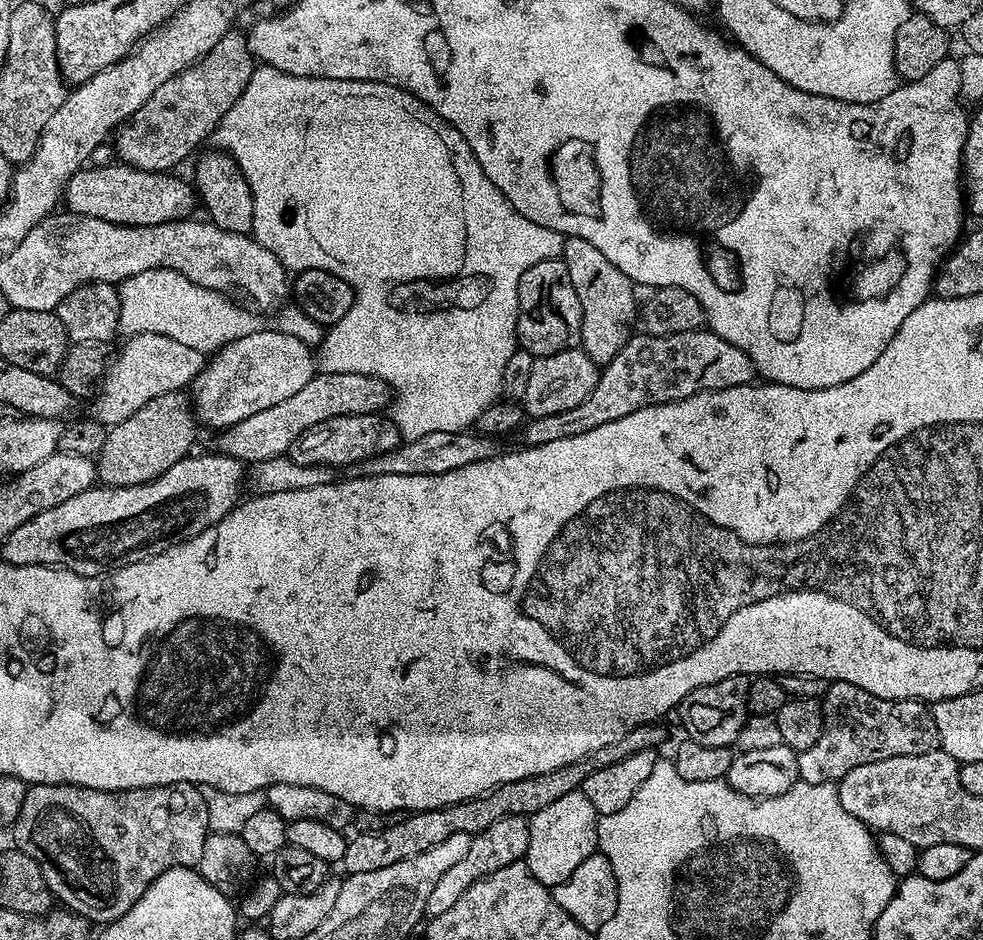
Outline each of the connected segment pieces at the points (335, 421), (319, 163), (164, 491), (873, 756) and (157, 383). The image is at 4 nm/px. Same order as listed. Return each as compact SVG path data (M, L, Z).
M378 412L350 414L318 422L318 426L310 426L306 434L298 434L298 438L294 438L286 454L302 466L326 464L339 470L343 464L358 466L363 460L369 460L378 454L386 454L397 448L400 443L402 437L398 426L394 426L394 422L387 415Z
M269 64L253 67L252 77L242 92L242 98L226 110L222 122L210 137L217 149L223 150L236 159L236 165L247 178L254 198L254 232L257 237L266 238L269 248L273 249L280 261L290 265L293 273L306 270L326 270L342 278L356 289L356 301L368 304L368 312L376 312L373 329L382 330L384 336L376 338L376 372L374 378L384 376L424 376L424 392L440 392L440 432L463 432L471 429L476 420L486 410L486 406L495 404L502 396L500 372L506 370L510 354L518 347L516 339L516 285L522 274L538 262L559 260L564 254L566 237L561 232L538 226L530 222L486 178L478 158L470 150L466 138L458 134L430 106L426 106L411 92L398 86L382 82L365 80L335 80L317 76L295 76L286 74Z
M189 454L183 460L174 462L174 466L166 470L166 474L145 484L121 488L93 486L74 498L66 498L66 502L58 506L39 512L37 516L18 526L18 530L9 534L7 542L2 545L3 563L47 564L75 570L81 574L89 570L96 574L108 574L117 568L157 556L159 552L171 548L174 542L181 544L202 534L202 530L229 516L233 508L241 503L240 487L243 489L246 484L246 468L233 456L196 455Z
M838 680L829 683L828 691L822 697L822 707L822 734L810 750L798 755L798 770L803 783L831 784L850 774L854 766L862 766L866 762L926 754L940 748L932 710L925 701L878 698L850 682Z
M164 334L129 336L123 342L120 353L111 357L108 371L91 401L91 415L105 426L126 422L134 410L142 410L146 402L154 402L154 398L162 398L162 394L187 389L206 363L205 353L174 342L174 338Z

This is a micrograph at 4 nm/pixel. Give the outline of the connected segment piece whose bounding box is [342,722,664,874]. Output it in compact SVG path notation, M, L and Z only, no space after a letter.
M660 722L640 724L634 730L630 730L630 734L626 734L618 742L614 742L610 746L602 746L602 750L594 750L586 758L582 758L578 762L570 762L570 766L562 766L558 770L550 770L550 774L534 774L534 778L526 778L518 782L506 782L502 786L490 790L485 796L470 798L466 802L458 802L438 810L413 812L397 819L400 820L397 824L388 824L385 828L378 829L377 832L360 832L356 837L353 835L346 846L346 854L342 861L342 868L345 868L343 871L348 874L366 874L366 870L382 870L382 866L394 866L394 862L402 862L406 858L414 858L418 854L438 846L438 842L450 838L450 834L462 834L465 832L466 835L474 837L479 832L484 832L488 827L493 826L494 822L498 822L500 818L506 818L510 815L525 818L532 817L536 811L542 810L544 806L549 806L550 802L557 801L558 798L569 794L570 791L579 789L580 784L586 782L586 778L590 778L590 774L594 774L594 770L602 770L614 762L622 762L622 758L630 758L630 754L640 752L644 748L659 749L659 744L664 740L664 728L662 725L663 723Z

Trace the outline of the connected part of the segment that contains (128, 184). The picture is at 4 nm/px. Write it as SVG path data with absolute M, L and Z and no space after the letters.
M104 162L100 168L85 166L68 179L62 197L73 216L102 218L102 222L127 224L130 228L149 228L171 220L186 220L198 208L198 193L188 184L168 172L147 172L119 162Z

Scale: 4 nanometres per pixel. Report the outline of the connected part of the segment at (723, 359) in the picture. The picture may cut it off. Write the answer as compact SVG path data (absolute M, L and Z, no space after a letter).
M711 330L669 336L636 334L609 364L600 368L598 382L582 406L562 410L562 414L531 417L522 428L523 443L533 448L561 438L574 438L574 434L586 434L586 430L606 426L606 422L626 418L626 414L634 414L634 410L646 406L678 402L699 392L726 390L730 386L751 384L753 380L752 359Z

